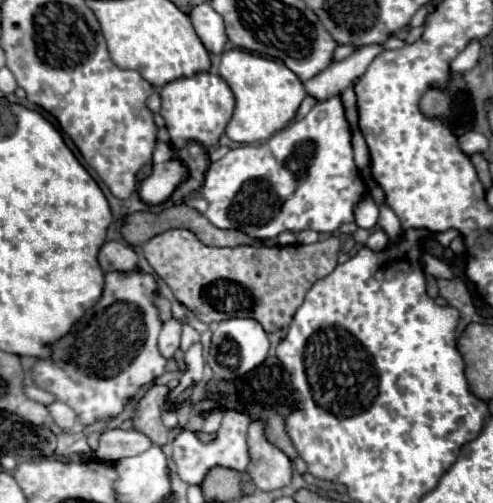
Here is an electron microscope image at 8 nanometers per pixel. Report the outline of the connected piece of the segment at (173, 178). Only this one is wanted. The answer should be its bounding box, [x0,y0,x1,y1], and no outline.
[139,142,183,204]

